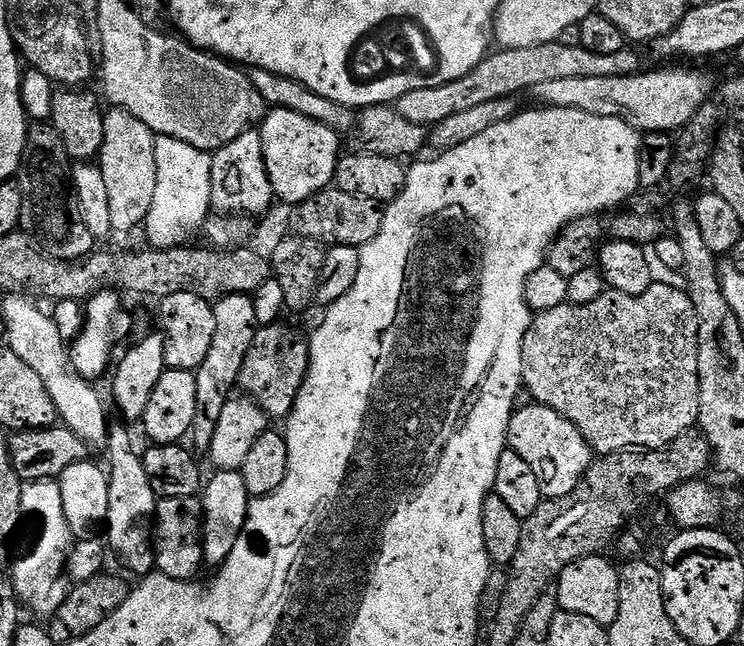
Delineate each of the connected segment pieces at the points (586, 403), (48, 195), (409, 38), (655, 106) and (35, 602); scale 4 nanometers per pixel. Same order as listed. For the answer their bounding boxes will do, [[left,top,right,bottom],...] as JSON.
[[522,284,700,456],[18,123,98,260],[352,12,442,94],[534,68,714,134],[10,480,74,618]]

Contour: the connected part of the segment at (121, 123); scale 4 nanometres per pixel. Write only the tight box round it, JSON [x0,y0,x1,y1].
[98,108,158,233]

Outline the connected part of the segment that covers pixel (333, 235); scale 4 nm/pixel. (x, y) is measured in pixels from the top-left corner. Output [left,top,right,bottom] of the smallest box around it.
[288,186,384,248]

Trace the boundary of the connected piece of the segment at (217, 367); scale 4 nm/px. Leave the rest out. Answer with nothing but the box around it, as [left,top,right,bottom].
[190,294,257,453]

